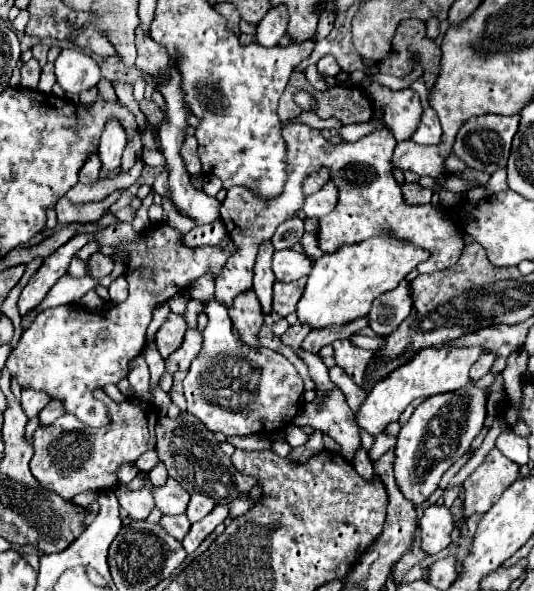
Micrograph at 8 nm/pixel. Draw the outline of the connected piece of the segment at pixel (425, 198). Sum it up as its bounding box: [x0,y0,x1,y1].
[401,184,433,204]

